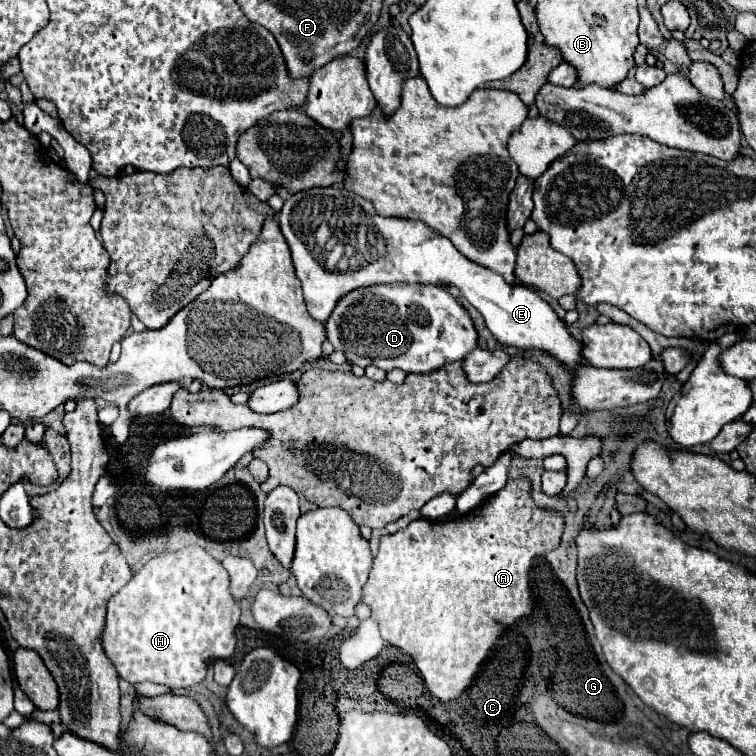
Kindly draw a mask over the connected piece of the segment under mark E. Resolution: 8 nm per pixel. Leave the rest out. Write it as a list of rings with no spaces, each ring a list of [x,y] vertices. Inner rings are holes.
[[[323,187],[293,193],[285,199],[279,225],[291,247],[295,273],[303,283],[309,315],[325,323],[345,291],[373,283],[431,283],[455,285],[463,297],[485,317],[499,343],[521,349],[543,349],[563,361],[571,375],[583,361],[581,343],[571,337],[567,325],[539,297],[521,285],[509,285],[501,275],[465,259],[441,233],[421,221],[381,217],[375,207],[343,187]]]

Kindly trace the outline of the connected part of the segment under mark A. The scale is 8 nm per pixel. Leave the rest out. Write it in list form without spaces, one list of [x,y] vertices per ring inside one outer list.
[[[521,477],[521,479],[509,479],[507,485],[501,491],[497,491],[497,493],[487,498],[486,501],[476,506],[471,510],[471,513],[446,522],[417,519],[407,529],[403,529],[403,531],[399,531],[395,535],[387,535],[387,537],[381,539],[379,553],[377,553],[377,557],[373,561],[373,569],[369,573],[369,579],[367,579],[365,587],[363,587],[363,601],[367,605],[371,605],[371,611],[373,611],[371,615],[379,623],[381,637],[389,645],[395,645],[401,651],[405,651],[407,655],[411,655],[411,659],[415,661],[415,665],[417,665],[417,669],[419,669],[419,673],[421,673],[429,693],[435,695],[439,701],[455,701],[459,695],[463,695],[475,683],[475,679],[477,679],[477,675],[479,675],[482,667],[496,650],[499,637],[503,637],[505,631],[511,625],[515,625],[517,621],[521,621],[525,617],[531,617],[535,601],[533,601],[531,587],[529,587],[529,569],[533,567],[533,559],[535,557],[543,557],[545,553],[553,551],[559,545],[561,533],[563,533],[563,525],[565,525],[565,519],[563,519],[563,515],[559,511],[543,509],[543,507],[539,507],[533,501],[533,497],[531,497],[531,481]]]

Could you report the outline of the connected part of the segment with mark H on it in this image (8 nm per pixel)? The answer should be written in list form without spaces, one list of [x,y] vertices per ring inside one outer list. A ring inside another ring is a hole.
[[[187,547],[175,553],[161,553],[147,561],[133,579],[107,603],[107,619],[101,635],[103,651],[119,677],[131,685],[141,681],[161,683],[169,689],[191,687],[205,679],[209,661],[229,659],[235,651],[235,627],[239,625],[239,603],[229,595],[229,575],[217,559],[201,547]]]

